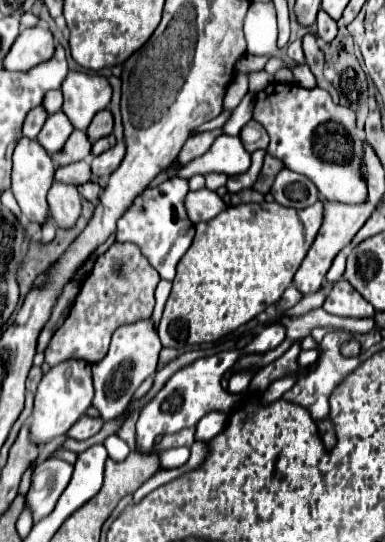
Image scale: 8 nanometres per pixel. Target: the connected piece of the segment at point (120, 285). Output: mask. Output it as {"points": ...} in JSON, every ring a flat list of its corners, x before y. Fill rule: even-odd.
{"points":[[114,243,104,255,96,259,94,269,82,283,70,315,52,335,52,341,46,347,46,363,54,367,68,359,82,359,86,363,102,361,102,357,108,353,110,337,118,327,142,321,152,315,154,289,158,281,160,275,148,265,136,245]]}

